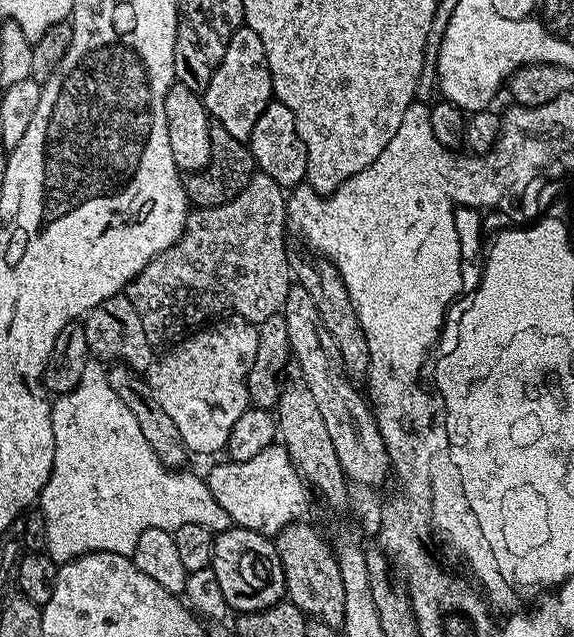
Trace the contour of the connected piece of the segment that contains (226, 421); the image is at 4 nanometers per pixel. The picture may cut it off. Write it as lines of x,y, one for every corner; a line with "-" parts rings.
233,315
190,332
184,341
166,348
147,371
155,403
179,427
190,454
222,452
228,446
231,427
251,405
249,372
255,363
255,351
259,351
257,325

